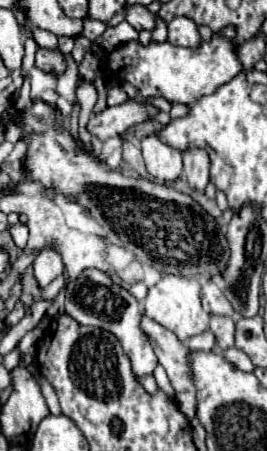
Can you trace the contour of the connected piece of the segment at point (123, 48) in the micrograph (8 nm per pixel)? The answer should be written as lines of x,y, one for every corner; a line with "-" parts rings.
225,29
225,33
213,35
209,43
201,43
199,49
185,49
171,45
169,41
157,43
149,41
149,45
141,45
139,41
127,41
117,45
113,53
107,55
107,63
103,59
105,69
109,69
109,77
119,77
121,81
129,81
141,97
165,97
171,103
195,103
197,99
211,95
217,87
231,81
239,71
241,63
237,61
235,45
233,45
233,29

